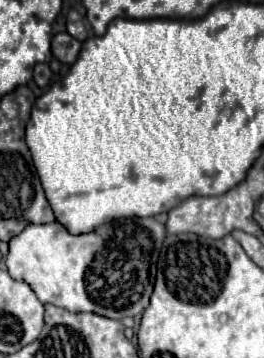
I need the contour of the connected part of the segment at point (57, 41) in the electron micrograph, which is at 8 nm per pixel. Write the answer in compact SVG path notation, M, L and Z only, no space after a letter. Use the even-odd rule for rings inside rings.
M57 33L51 41L53 55L65 65L75 63L75 59L79 57L79 47L81 47L81 43L75 37L71 37L69 33Z

